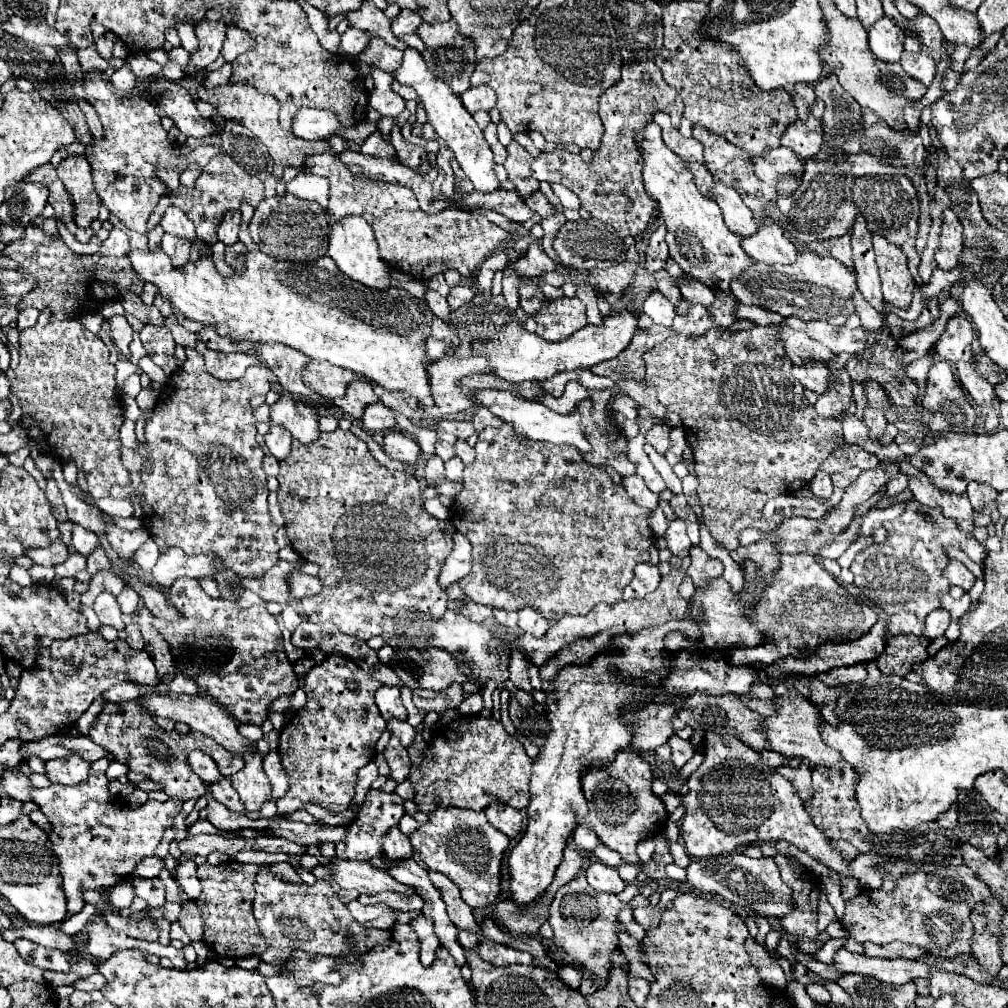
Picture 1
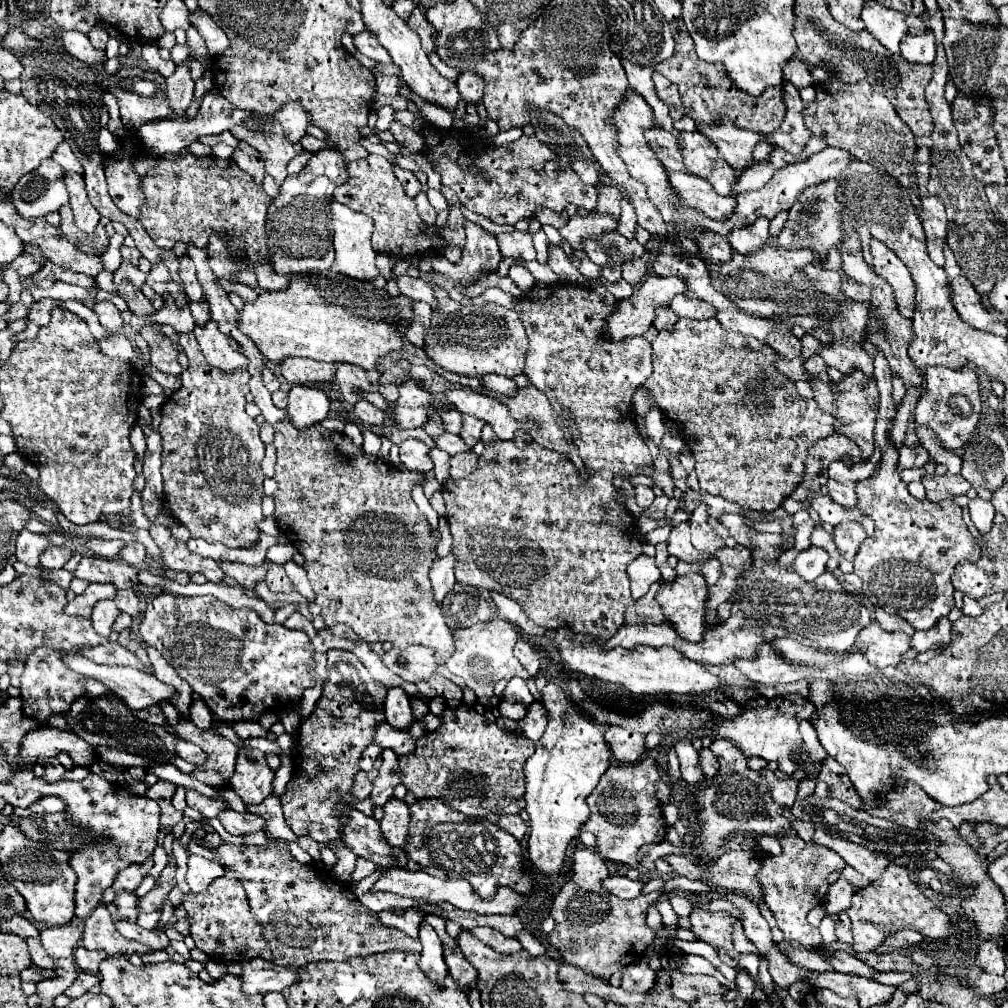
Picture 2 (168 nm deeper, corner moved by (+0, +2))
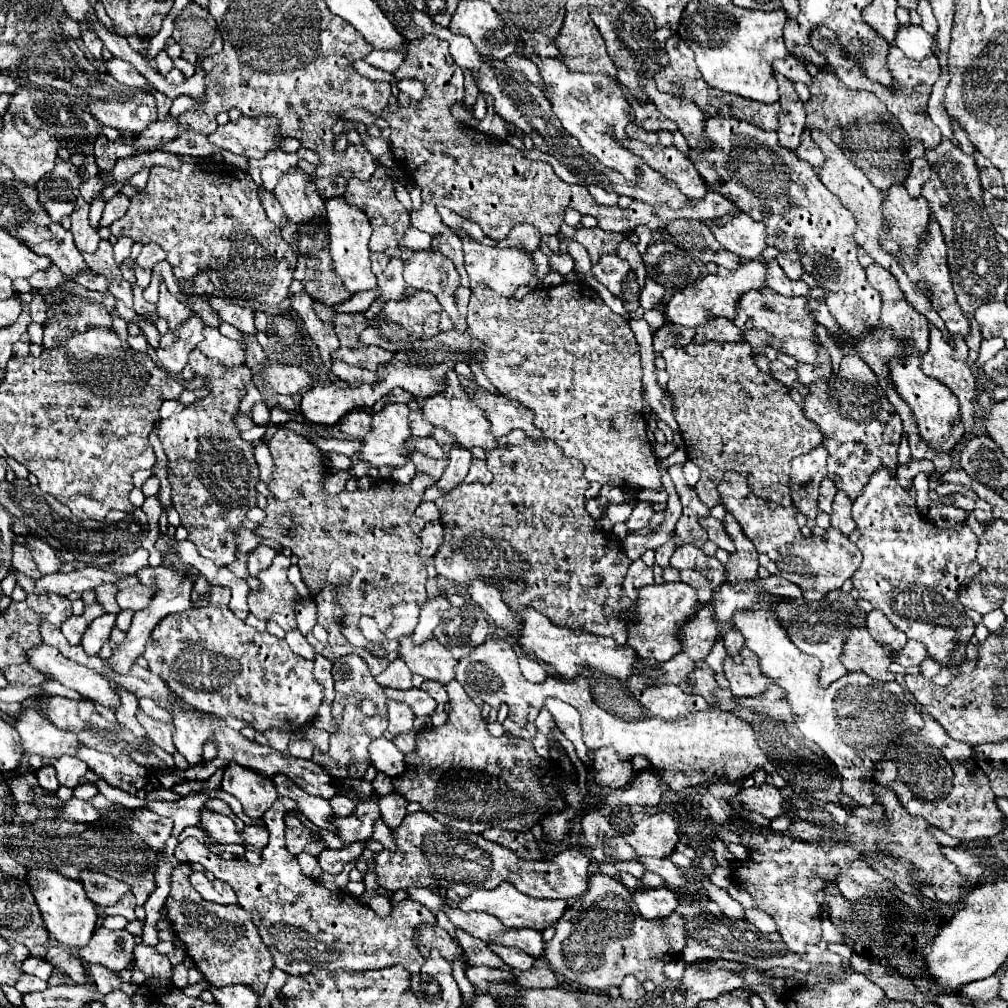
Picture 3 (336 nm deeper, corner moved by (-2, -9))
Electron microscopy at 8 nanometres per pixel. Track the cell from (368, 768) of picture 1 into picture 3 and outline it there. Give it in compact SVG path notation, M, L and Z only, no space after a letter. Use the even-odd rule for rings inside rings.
M335 795L329 803L331 803L331 809L335 811L335 817L347 817L355 811L355 803L345 795Z

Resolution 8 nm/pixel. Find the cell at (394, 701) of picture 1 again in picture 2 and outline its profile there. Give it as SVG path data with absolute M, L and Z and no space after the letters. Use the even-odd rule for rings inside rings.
M389 688L383 710L387 722L395 728L409 728L415 720L411 710L411 698L401 688Z

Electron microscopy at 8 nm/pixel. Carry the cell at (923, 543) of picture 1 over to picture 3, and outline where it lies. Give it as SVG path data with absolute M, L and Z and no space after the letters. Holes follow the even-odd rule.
M875 471L871 475L863 493L853 501L853 521L861 533L857 547L863 553L861 567L851 577L853 587L859 591L859 597L869 601L873 609L881 609L887 619L907 635L907 639L921 641L927 649L927 655L939 665L961 665L965 661L965 649L975 633L973 619L959 603L959 589L965 587L969 579L981 569L975 557L975 533L965 523L949 529L939 529L937 525L933 525L917 511L915 499L899 487L897 479L891 477L889 471Z

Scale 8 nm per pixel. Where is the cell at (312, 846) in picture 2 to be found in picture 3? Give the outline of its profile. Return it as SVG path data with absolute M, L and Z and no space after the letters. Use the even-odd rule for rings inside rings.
M353 843L353 845L347 845L339 851L333 851L333 849L327 849L323 853L319 853L319 865L323 867L323 871L327 873L341 873L343 871L343 865L349 863L349 861L355 861L365 849L365 843Z

